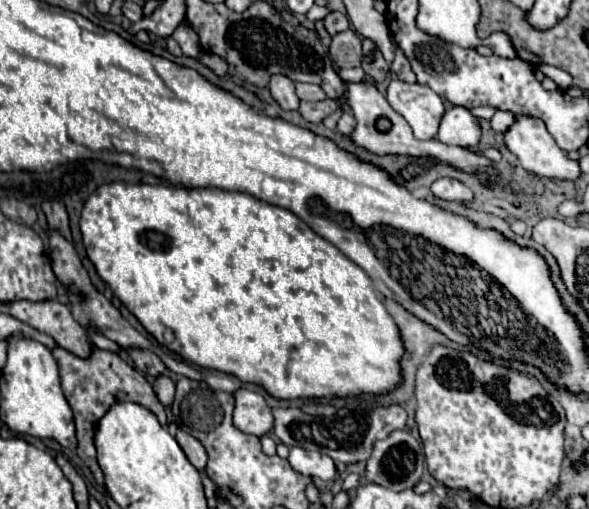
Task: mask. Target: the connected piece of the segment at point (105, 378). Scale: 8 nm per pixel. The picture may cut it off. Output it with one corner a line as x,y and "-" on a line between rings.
91,346
91,354
89,358
77,358
75,354
63,350
63,348
53,348
53,356
59,364
59,374
61,374
61,388
65,392
67,402
73,408
75,414
75,426
77,426
77,454
79,458
89,466
89,470
93,472
95,480
105,486
103,482
103,474
101,468
97,466
97,454
95,454
95,428
97,422
105,416
105,410
109,410
109,406
117,404
117,402
137,402
141,406
145,406
147,410
151,410
157,420
161,422
163,428
167,428
167,418
165,418
165,408
161,406
161,402
157,400
151,384
145,380
145,376
141,372
137,372
135,368
131,368
127,362
123,362
117,354
101,350
97,346

